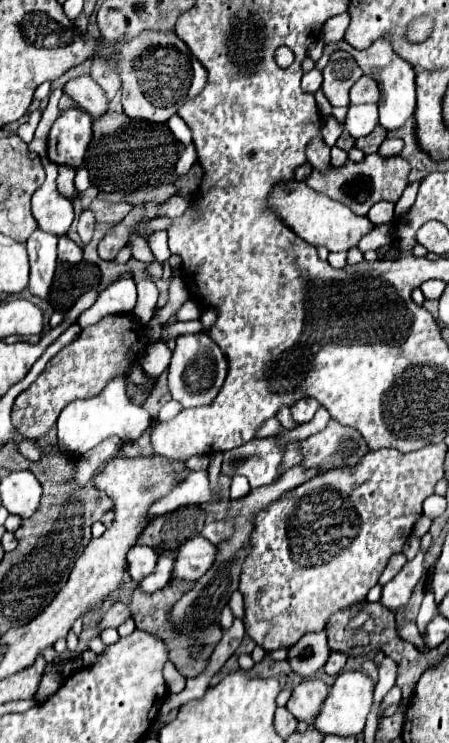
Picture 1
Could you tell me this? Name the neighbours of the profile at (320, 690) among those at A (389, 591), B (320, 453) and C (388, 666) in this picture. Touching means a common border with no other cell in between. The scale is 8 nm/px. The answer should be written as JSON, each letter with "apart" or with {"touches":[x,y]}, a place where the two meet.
{"A":"apart","B":"apart","C":"apart"}

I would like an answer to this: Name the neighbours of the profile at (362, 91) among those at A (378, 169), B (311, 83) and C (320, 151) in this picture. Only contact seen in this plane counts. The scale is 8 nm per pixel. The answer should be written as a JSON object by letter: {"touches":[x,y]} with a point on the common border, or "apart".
{"A":"apart","B":"apart","C":"apart"}

